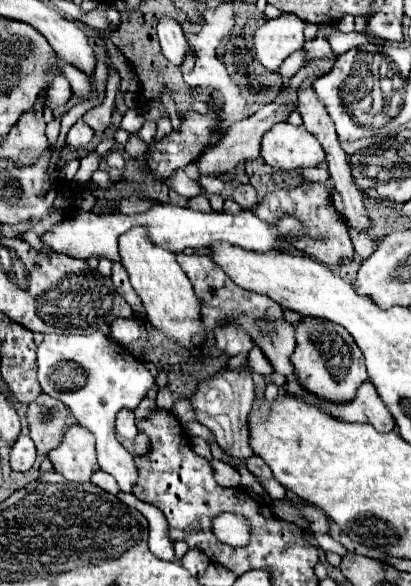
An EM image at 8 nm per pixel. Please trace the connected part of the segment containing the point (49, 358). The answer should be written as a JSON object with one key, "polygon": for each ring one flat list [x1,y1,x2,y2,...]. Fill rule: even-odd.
{"polygon":[[99,330,93,334,45,334,45,340,37,348,37,364,43,392,61,400,73,412,75,420,95,434,99,468,117,480,121,492,131,492,137,468,133,456,115,438,115,416,121,408,137,408,155,384,151,372,125,346],[87,376,93,378,93,384,87,384]]}

